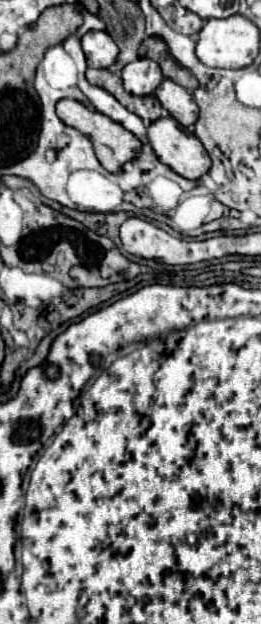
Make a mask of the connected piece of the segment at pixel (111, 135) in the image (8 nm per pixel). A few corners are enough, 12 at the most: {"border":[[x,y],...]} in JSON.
{"border":[[75,99],[57,103],[59,119],[87,135],[99,163],[117,173],[141,141]]}

